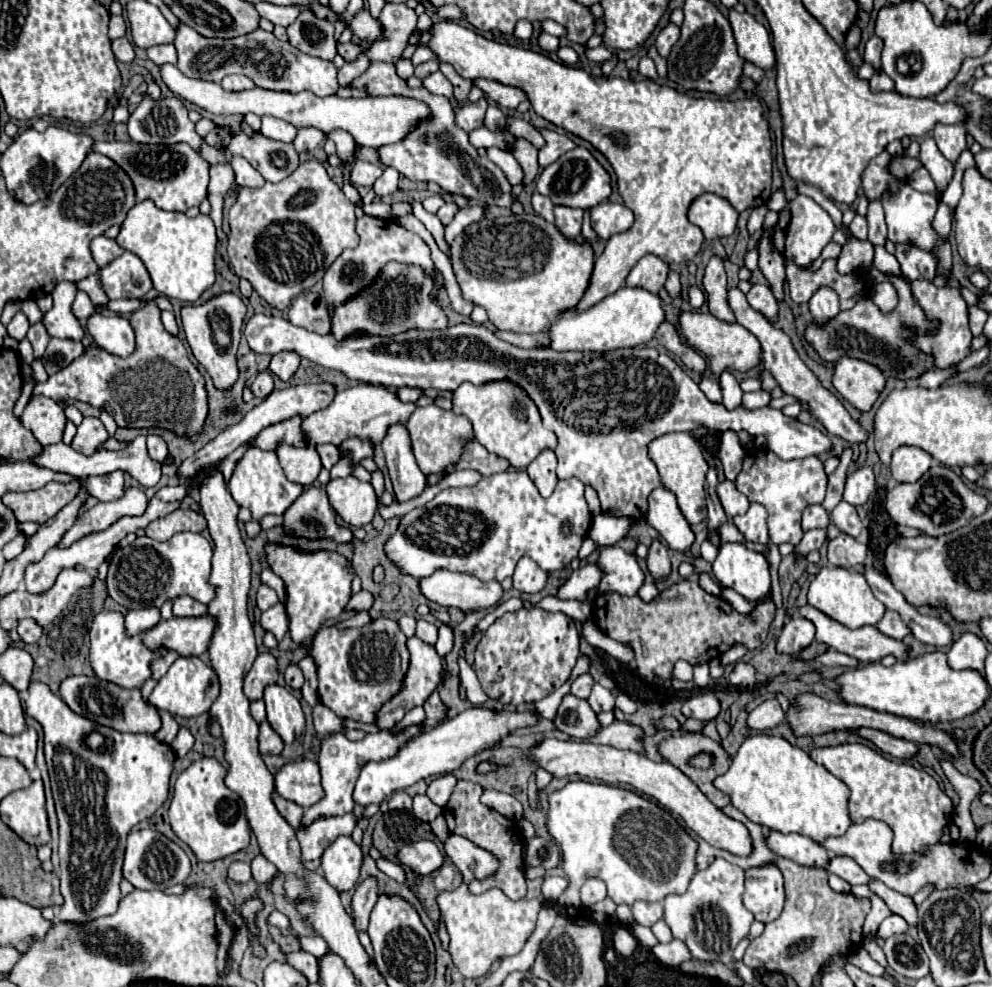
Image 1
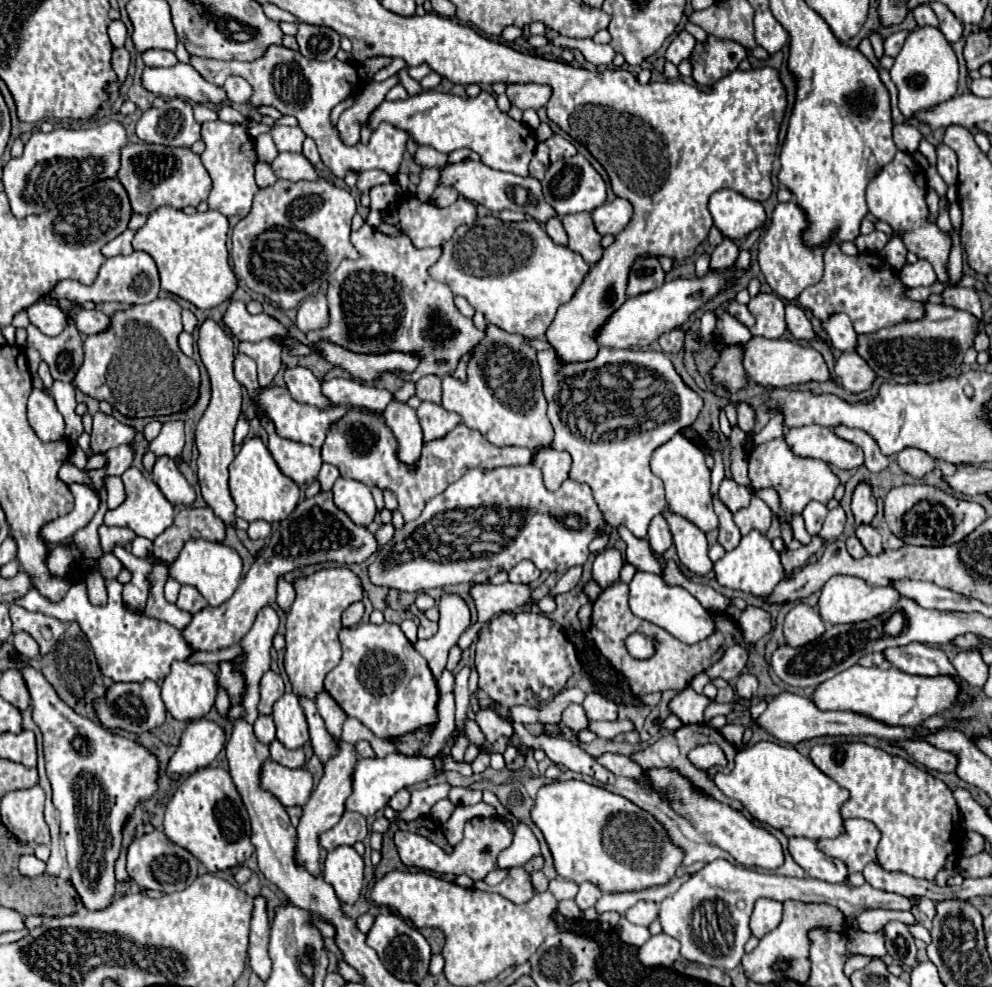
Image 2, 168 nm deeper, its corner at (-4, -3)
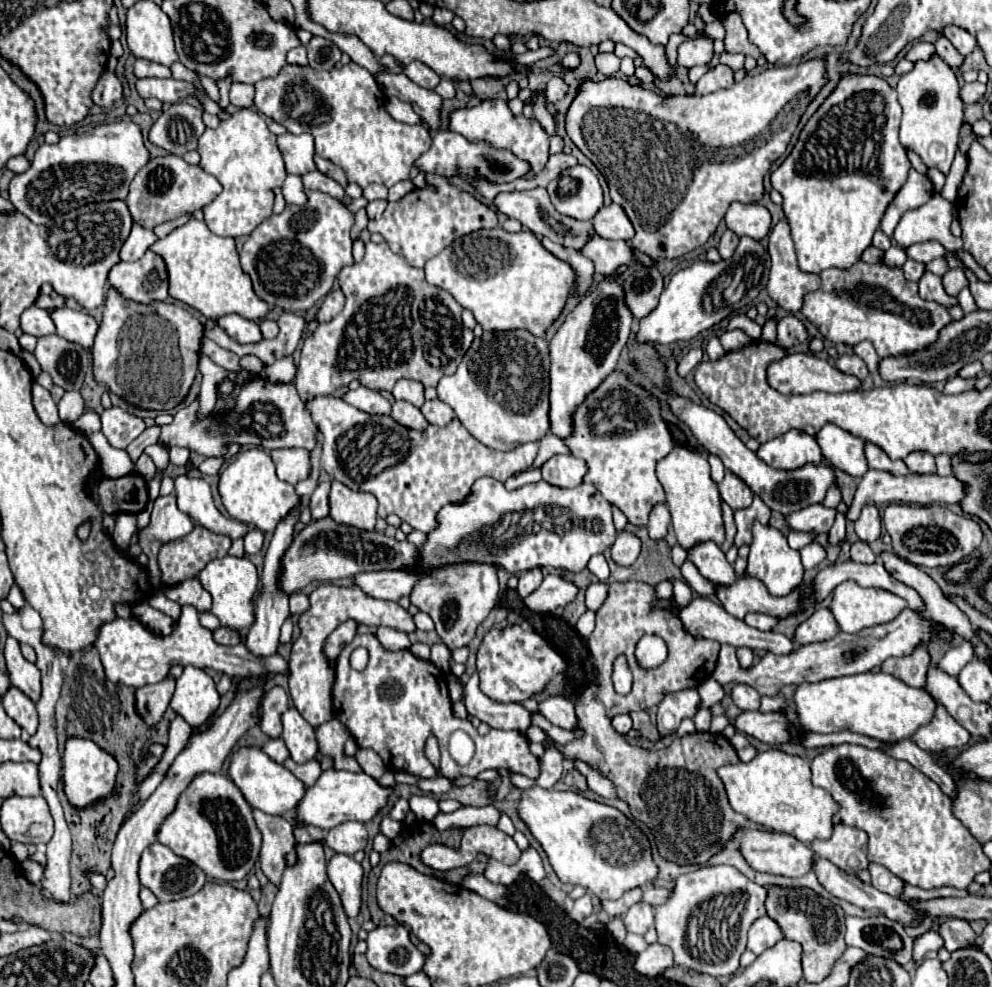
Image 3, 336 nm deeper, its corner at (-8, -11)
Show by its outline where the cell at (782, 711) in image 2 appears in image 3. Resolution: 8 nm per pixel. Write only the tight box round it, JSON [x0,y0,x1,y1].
[734,708,800,744]

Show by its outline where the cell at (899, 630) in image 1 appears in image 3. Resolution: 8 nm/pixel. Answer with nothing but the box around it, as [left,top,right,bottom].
[712,608,930,696]

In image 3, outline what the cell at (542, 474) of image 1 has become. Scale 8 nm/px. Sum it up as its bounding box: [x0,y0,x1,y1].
[542,454,588,488]

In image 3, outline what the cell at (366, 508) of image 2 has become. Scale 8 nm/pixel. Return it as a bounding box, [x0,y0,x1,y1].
[330,480,376,530]

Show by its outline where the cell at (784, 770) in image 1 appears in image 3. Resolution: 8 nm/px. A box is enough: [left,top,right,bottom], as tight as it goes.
[718,750,838,844]

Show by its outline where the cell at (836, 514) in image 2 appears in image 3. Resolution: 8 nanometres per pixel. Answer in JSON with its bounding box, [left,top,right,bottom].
[846,470,964,520]

